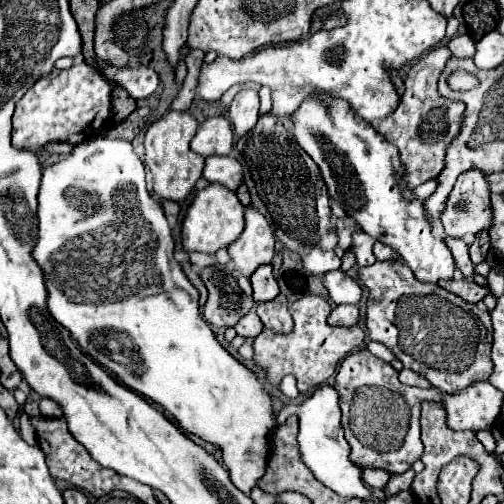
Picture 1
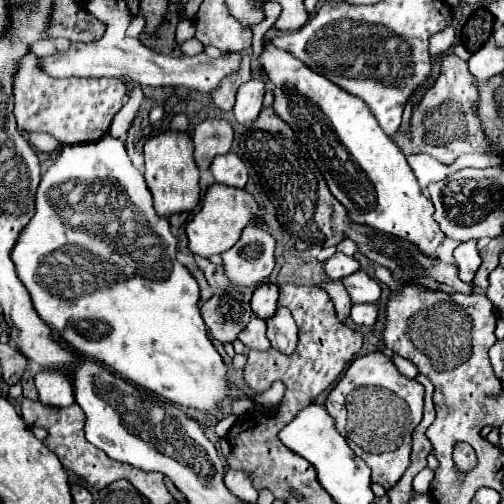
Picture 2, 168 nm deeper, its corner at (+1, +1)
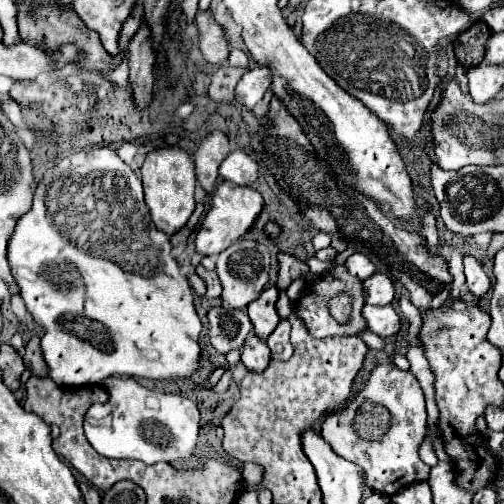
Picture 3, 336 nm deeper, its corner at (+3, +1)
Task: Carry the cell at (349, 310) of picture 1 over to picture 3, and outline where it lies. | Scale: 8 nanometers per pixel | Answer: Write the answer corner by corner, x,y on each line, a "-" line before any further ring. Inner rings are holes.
364,305
364,317
370,325
370,331
378,333
380,337
392,337
400,331
402,319
394,311
394,307
374,307
374,305

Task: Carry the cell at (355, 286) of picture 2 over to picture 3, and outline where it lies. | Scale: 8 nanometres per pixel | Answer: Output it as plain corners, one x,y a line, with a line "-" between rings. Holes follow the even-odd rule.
374,273
374,277
368,277
364,281
364,293
368,305
390,305
396,295
396,287
390,277
382,273

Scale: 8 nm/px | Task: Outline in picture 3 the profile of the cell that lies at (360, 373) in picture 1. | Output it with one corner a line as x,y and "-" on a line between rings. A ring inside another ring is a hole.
392,363
376,365
364,389
344,409
324,419
322,437
340,457
364,471
364,483
372,491
390,497
404,489
404,485
408,487
428,479
430,467
418,455
426,437
424,393
412,373
400,371

